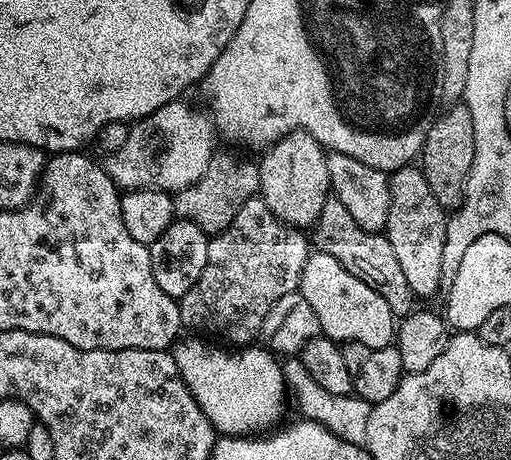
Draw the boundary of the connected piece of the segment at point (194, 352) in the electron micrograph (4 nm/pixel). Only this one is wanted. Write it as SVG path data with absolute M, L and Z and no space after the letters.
M179 338L172 354L183 381L215 432L226 437L250 437L255 433L269 432L286 407L288 388L282 363L269 350L258 345L221 351L213 347L218 345L205 338L190 338L194 339Z

